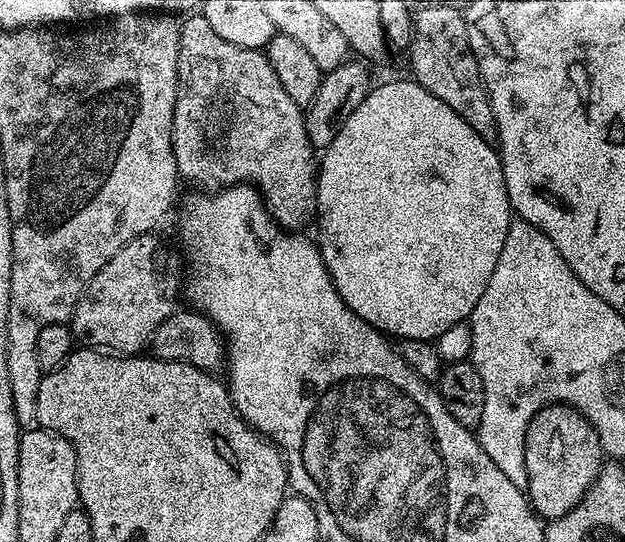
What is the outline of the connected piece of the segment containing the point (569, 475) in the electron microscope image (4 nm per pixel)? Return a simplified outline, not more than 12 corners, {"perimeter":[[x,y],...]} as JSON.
{"perimeter":[[570,406],[528,424],[535,514],[572,512],[604,465],[594,425]]}

